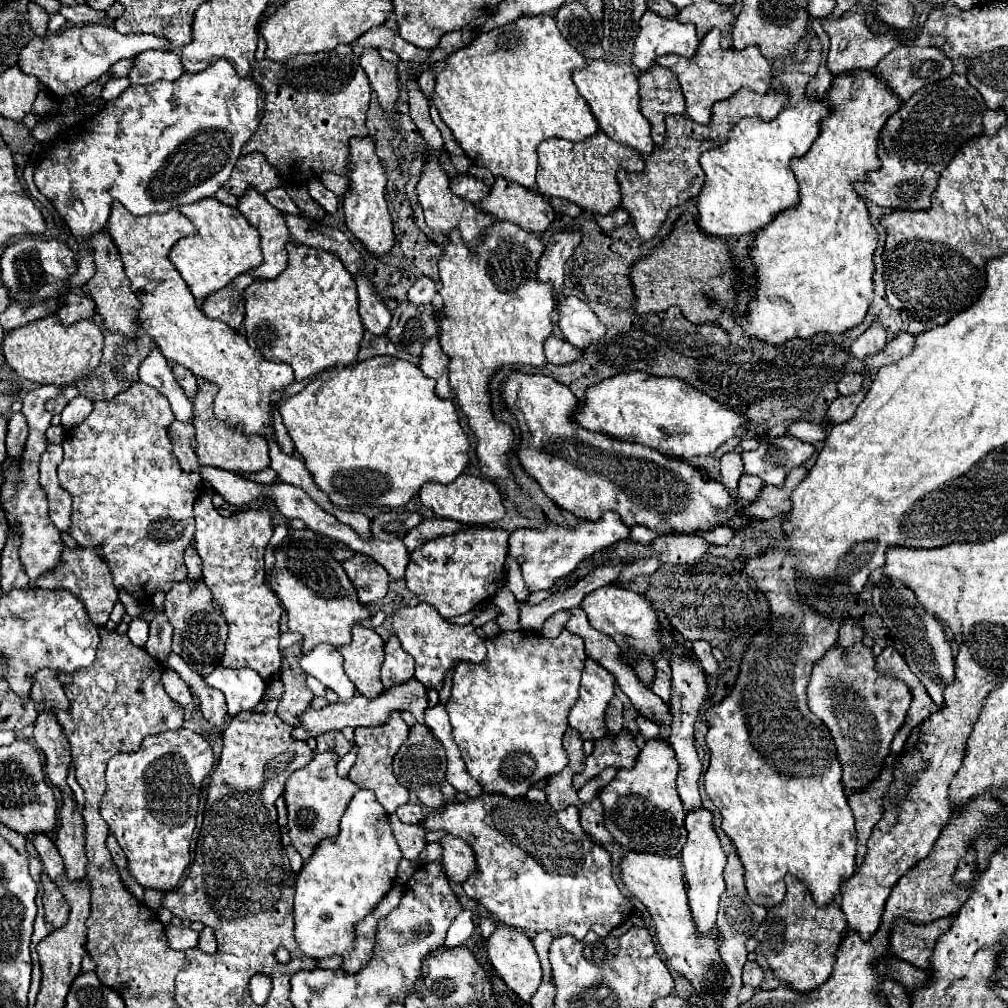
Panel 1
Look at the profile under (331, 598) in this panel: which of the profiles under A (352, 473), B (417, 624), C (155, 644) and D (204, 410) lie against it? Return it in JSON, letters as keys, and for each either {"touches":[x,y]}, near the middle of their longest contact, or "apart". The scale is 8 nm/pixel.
{"A":"apart","B":"apart","C":"apart","D":"apart"}

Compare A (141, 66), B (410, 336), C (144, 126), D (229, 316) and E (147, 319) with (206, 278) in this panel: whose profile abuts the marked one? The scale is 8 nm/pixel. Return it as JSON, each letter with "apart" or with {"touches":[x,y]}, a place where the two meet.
{"A":"apart","B":"apart","C":{"touches":[195,201]},"D":{"touches":[224,286]},"E":{"touches":[173,263]}}

